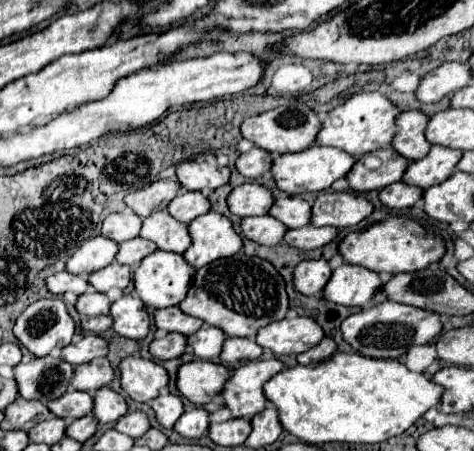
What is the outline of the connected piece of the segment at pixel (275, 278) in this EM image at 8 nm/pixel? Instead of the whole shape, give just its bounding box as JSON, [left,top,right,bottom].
[180,253,288,339]

